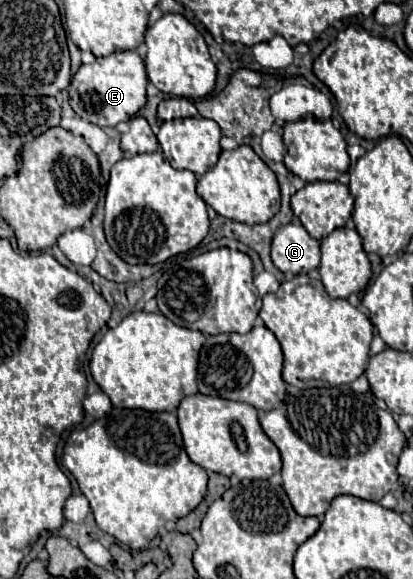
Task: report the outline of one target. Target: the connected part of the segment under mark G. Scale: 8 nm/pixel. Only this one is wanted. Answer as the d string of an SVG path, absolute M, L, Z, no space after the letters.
M288 223L274 235L272 261L282 273L308 273L320 263L320 243L302 225Z

